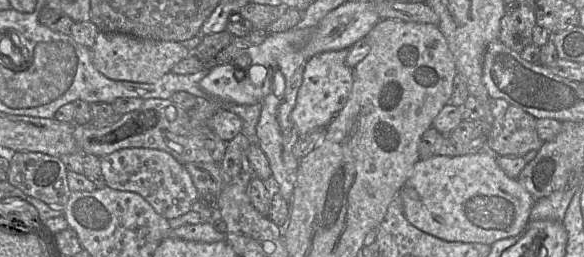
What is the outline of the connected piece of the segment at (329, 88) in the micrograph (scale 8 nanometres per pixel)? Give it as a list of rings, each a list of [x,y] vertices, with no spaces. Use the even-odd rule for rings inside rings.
[[[325,51],[307,61],[296,104],[291,112],[291,120],[300,136],[315,128],[327,127],[345,106],[353,86],[353,71],[345,61],[347,51]]]

